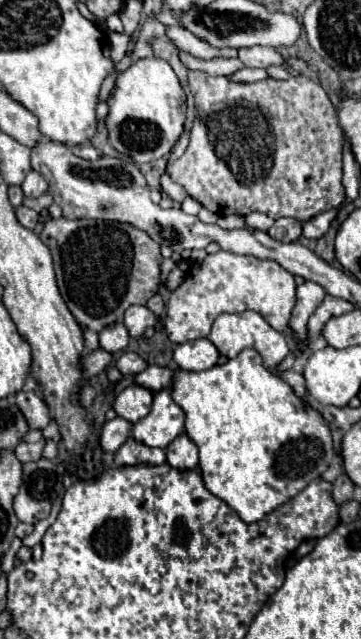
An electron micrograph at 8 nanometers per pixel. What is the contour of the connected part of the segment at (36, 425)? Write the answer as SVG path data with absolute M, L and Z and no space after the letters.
M32 391L16 393L16 405L20 407L22 415L26 417L26 423L28 423L30 429L40 429L42 431L50 423L48 407L38 393L32 393Z

